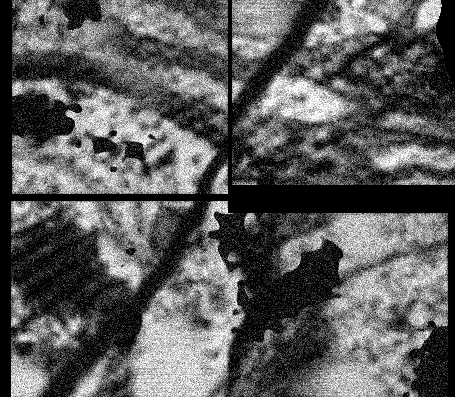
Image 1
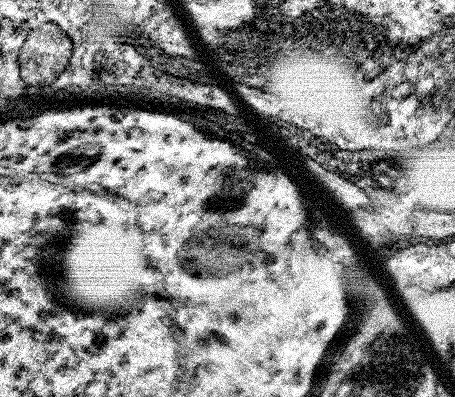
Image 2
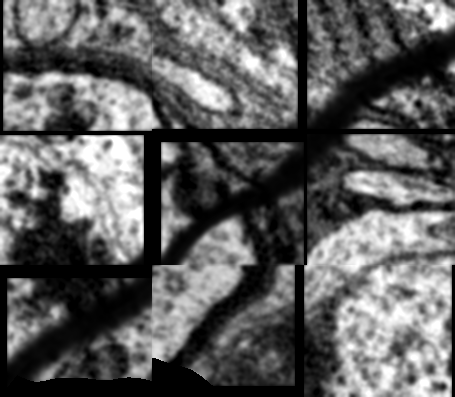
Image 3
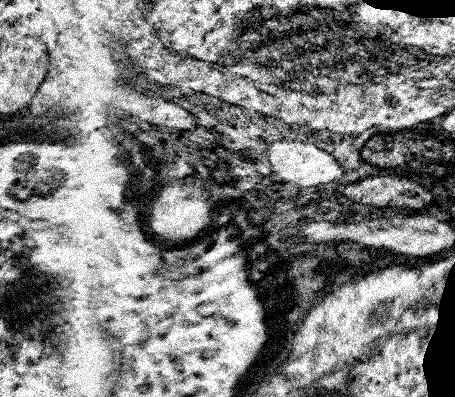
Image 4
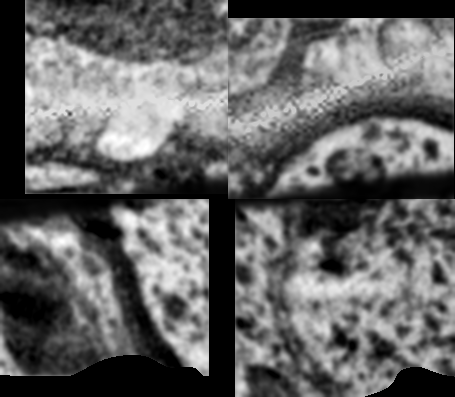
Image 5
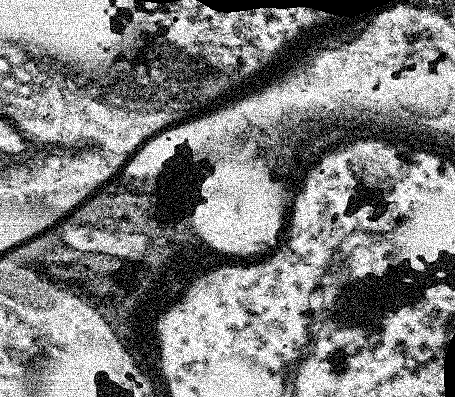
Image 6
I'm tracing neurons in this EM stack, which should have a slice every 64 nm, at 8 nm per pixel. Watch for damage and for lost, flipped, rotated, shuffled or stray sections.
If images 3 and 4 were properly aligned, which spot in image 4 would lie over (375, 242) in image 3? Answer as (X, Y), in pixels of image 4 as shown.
(387, 308)

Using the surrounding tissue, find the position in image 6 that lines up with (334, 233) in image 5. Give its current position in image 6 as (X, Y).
(346, 335)

